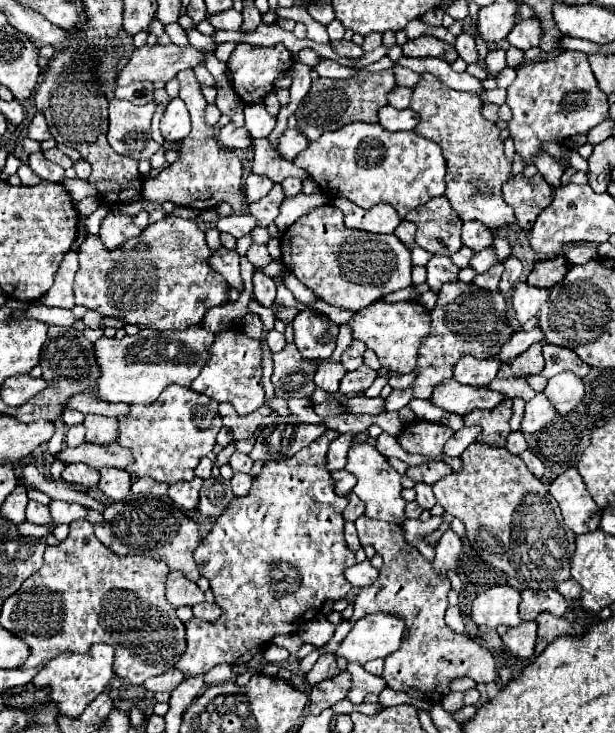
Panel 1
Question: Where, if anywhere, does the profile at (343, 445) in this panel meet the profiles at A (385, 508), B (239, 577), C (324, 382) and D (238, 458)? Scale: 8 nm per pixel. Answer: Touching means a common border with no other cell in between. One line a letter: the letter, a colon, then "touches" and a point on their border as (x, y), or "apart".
A: touches (347, 455)
B: touches (327, 452)
C: apart
D: apart

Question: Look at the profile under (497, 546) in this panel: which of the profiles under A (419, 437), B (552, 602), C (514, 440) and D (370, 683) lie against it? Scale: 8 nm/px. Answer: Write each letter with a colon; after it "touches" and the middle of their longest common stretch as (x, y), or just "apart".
A: touches (461, 466)
B: touches (540, 589)
C: touches (510, 451)
D: apart

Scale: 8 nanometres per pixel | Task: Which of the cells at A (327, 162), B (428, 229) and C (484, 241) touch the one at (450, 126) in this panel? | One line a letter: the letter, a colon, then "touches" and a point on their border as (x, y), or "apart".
A: touches (441, 153)
B: touches (452, 208)
C: touches (482, 224)

